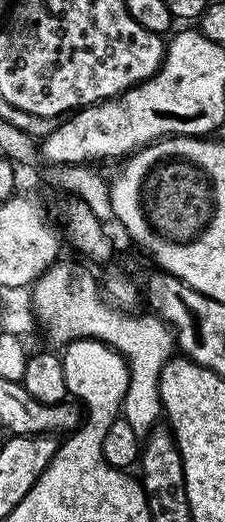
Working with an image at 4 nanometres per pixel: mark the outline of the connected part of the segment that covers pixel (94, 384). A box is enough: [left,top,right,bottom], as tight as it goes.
[61,339,130,459]

